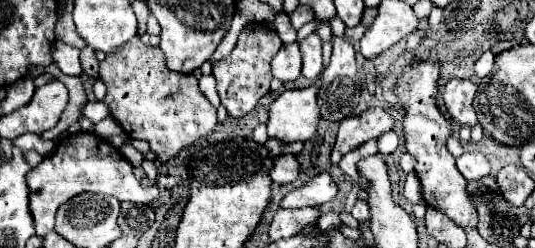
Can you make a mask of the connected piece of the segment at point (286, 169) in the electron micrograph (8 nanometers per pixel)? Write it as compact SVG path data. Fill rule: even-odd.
M281 155L279 159L275 159L275 167L271 169L269 175L277 185L293 183L299 177L299 163L295 155Z

